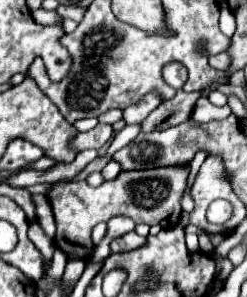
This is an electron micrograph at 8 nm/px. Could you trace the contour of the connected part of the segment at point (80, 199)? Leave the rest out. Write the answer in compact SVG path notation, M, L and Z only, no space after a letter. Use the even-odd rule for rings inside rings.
M156 167L144 171L122 171L116 179L102 183L100 187L90 187L84 179L56 183L48 193L52 211L56 217L56 237L54 245L62 249L68 257L78 257L88 261L94 243L92 229L100 221L108 221L114 215L132 217L136 223L174 227L180 217L180 197L186 189L188 167Z

